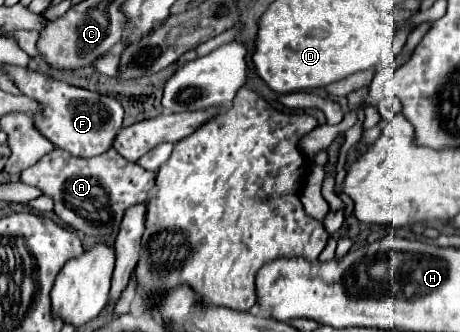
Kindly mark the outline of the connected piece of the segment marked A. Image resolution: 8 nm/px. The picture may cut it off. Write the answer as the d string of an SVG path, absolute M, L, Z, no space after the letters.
M114 147L108 149L106 153L102 153L98 157L90 157L90 159L80 159L80 157L74 157L74 155L66 153L64 149L54 149L52 153L44 155L36 165L26 169L20 179L22 179L22 183L38 187L38 189L44 191L44 195L52 197L56 215L68 227L72 227L74 231L82 231L82 233L86 233L90 237L96 237L96 239L110 239L118 231L126 209L130 205L144 203L150 197L150 193L154 191L154 173L142 169L138 163L126 161L124 157L120 157L116 153Z

